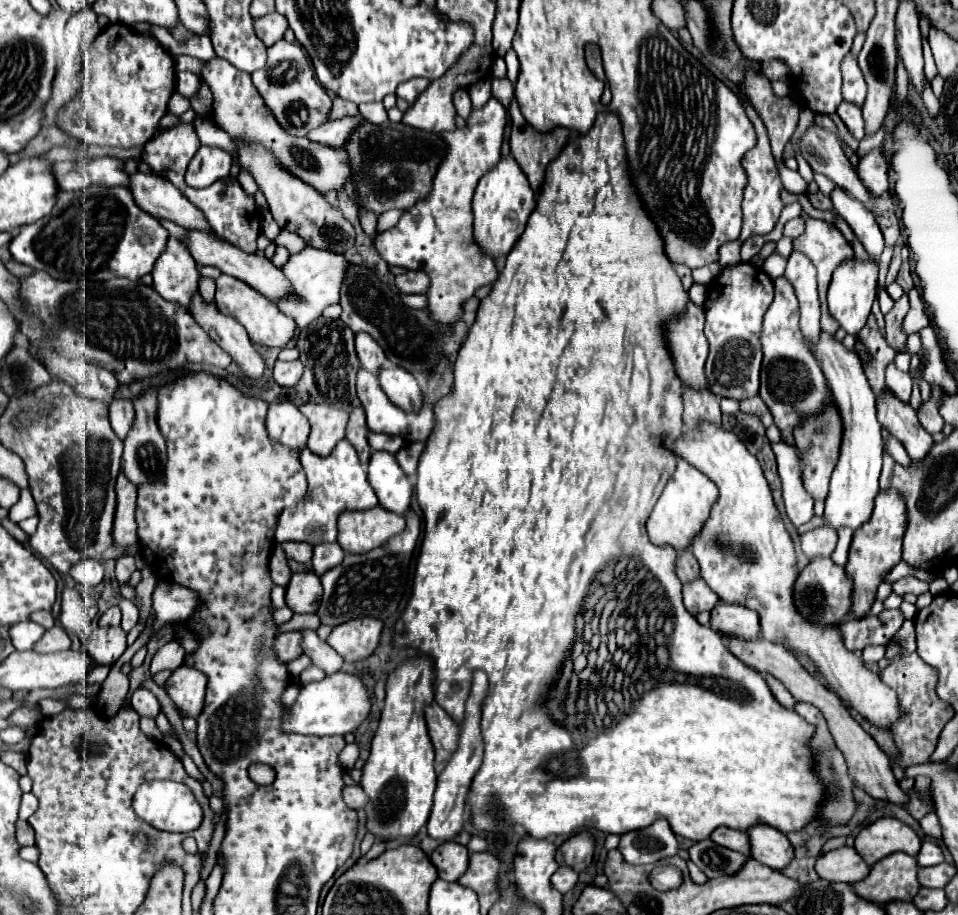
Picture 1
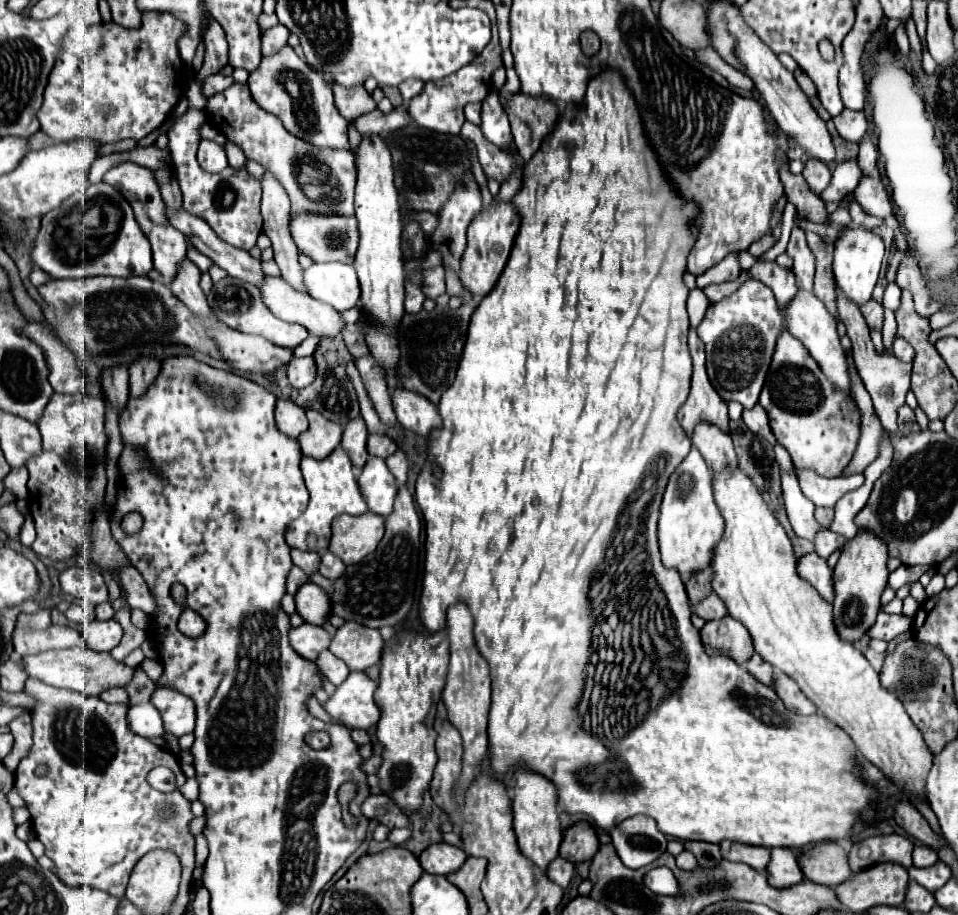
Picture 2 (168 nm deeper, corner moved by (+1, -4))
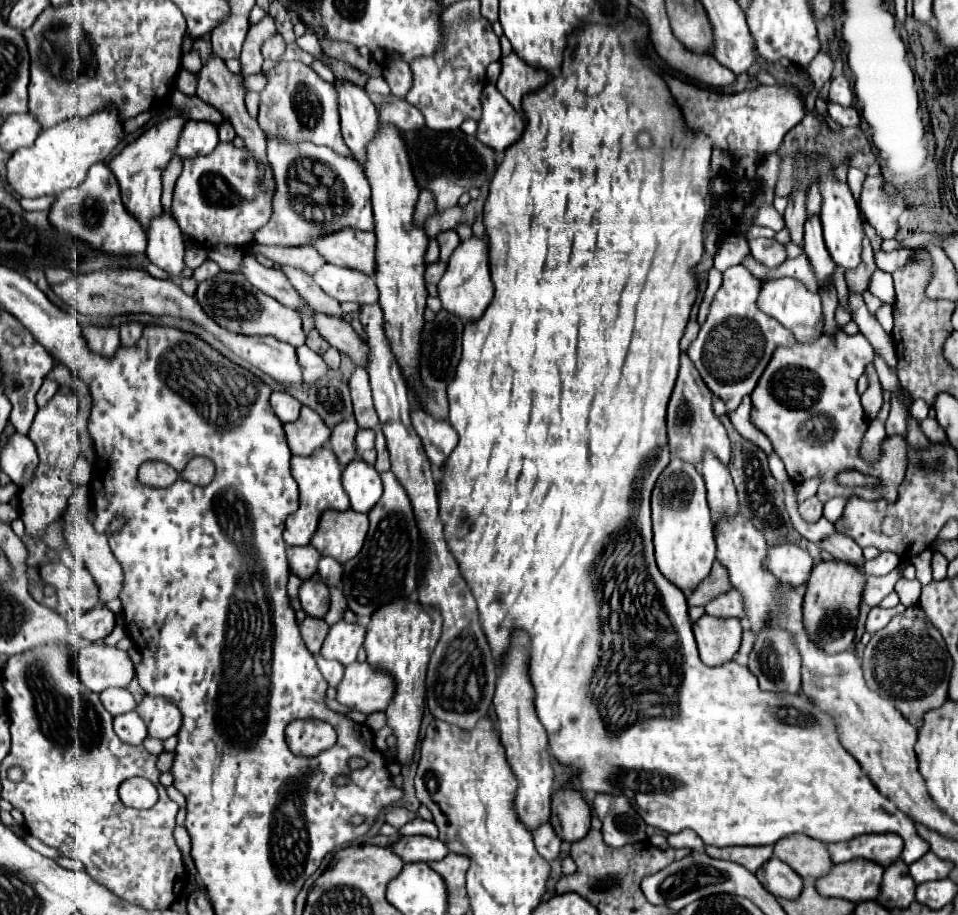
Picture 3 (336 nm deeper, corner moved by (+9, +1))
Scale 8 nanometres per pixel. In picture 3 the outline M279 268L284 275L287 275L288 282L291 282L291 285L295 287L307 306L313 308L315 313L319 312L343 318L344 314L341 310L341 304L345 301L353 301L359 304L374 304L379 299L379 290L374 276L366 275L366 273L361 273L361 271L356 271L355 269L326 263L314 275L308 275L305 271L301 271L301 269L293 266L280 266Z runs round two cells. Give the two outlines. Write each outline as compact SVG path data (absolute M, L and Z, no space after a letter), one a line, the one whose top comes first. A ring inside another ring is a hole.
M326 263L312 277L324 293L341 303L345 301L359 304L378 302L379 290L374 276L366 275L361 271Z
M280 266L280 271L287 275L288 282L295 287L301 298L304 299L307 306L313 308L316 312L327 314L329 316L343 318L341 302L330 297L321 290L321 287L315 283L312 275L293 266Z

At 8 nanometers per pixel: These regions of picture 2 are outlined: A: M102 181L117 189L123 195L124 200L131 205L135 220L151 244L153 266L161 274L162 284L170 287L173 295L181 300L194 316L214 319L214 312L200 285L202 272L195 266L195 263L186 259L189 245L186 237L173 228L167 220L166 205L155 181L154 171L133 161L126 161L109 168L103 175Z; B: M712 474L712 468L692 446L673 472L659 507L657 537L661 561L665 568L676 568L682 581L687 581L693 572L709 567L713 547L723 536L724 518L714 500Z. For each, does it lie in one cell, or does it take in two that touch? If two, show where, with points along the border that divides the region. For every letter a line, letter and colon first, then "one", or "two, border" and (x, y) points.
A: two, border (185, 258), (178, 266), (177, 274), (172, 279), (170, 286)
B: one

